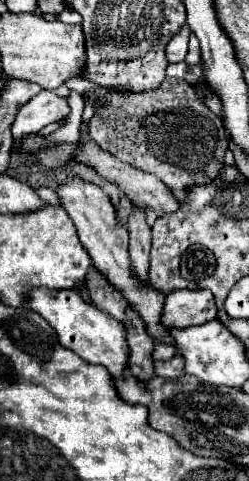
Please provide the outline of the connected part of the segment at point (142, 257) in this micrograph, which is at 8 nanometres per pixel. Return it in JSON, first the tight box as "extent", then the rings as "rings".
{"extent":[129,207,151,281],"rings":[[[135,207],[129,219],[129,259],[131,271],[139,281],[147,281],[149,251],[151,251],[151,229],[145,223],[145,213]]]}

